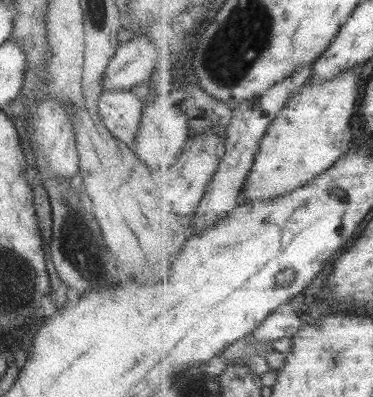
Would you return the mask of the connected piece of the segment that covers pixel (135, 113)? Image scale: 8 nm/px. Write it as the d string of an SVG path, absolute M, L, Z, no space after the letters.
M132 90L130 91L104 91L98 98L98 111L101 122L108 128L108 131L121 142L128 145L135 145L135 137L140 129L143 109L147 100L140 99Z

